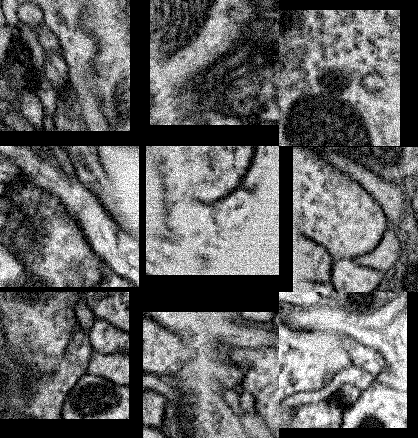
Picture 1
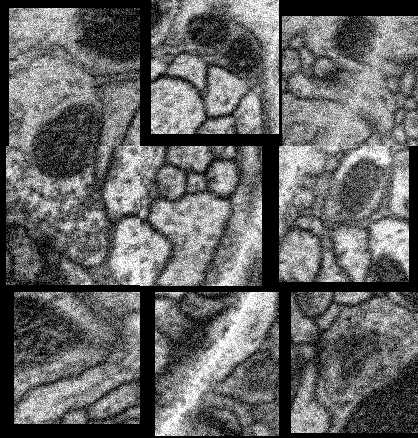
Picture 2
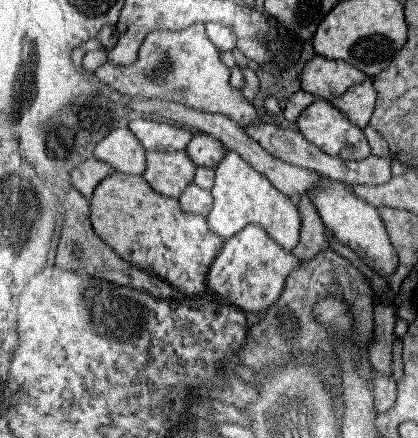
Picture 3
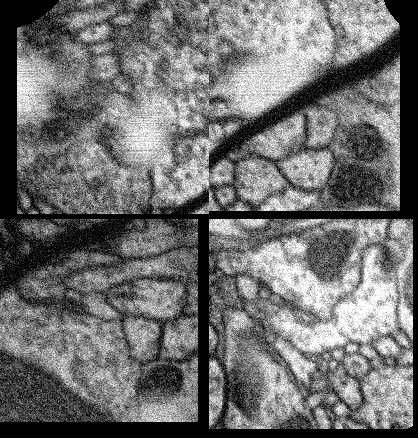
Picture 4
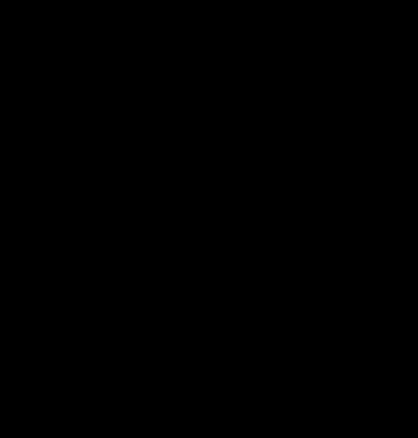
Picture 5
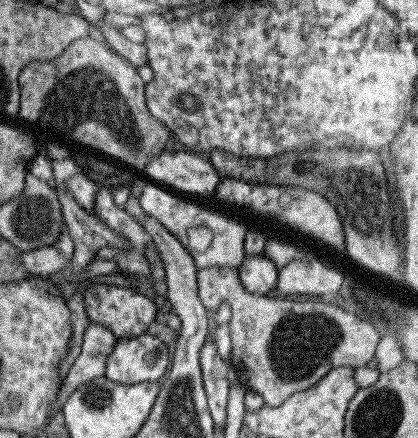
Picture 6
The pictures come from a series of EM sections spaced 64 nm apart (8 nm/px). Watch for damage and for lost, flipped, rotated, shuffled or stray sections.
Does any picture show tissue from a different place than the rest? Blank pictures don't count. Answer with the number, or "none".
none

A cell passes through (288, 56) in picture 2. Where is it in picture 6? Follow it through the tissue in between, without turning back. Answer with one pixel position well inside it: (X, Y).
(389, 355)

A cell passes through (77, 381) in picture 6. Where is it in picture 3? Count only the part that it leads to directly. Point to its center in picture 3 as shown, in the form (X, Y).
(356, 103)

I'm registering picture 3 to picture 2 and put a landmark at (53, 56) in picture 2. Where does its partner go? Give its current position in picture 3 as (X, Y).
(19, 291)

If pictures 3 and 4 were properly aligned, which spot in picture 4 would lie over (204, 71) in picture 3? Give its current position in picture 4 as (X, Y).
(292, 278)

